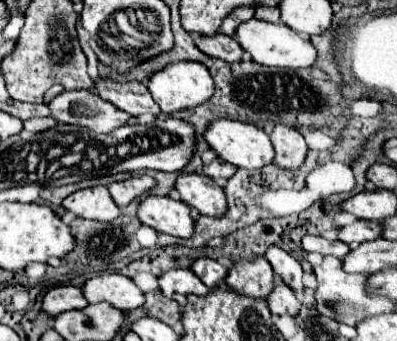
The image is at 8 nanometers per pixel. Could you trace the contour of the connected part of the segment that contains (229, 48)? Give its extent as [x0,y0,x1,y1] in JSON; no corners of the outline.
[190,33,242,63]

